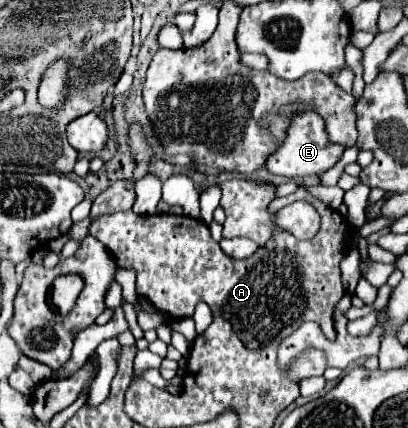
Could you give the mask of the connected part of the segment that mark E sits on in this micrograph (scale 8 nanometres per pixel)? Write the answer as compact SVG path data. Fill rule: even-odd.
M298 113L292 119L286 143L282 143L282 147L274 155L270 155L266 169L274 175L284 175L284 177L320 175L338 163L344 149L346 149L344 145L330 143L326 127L324 127L324 119L318 113Z

